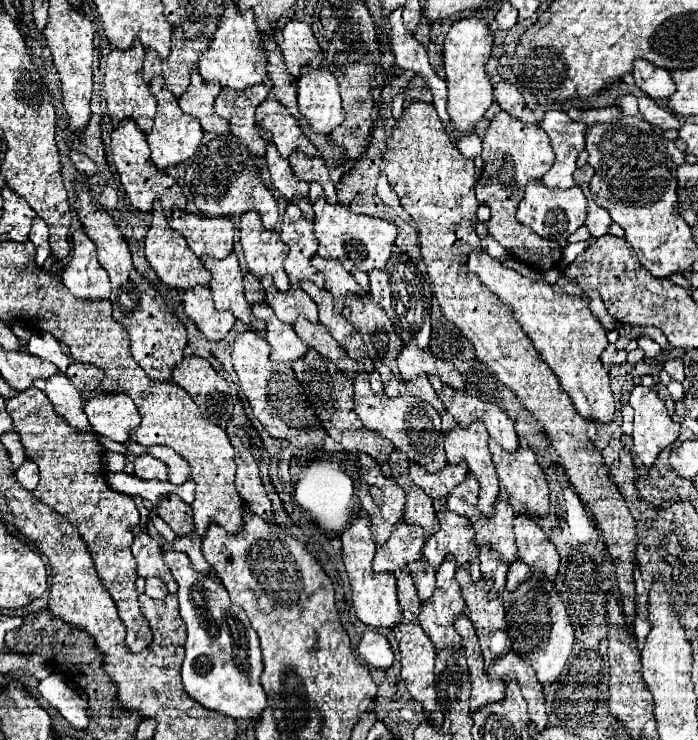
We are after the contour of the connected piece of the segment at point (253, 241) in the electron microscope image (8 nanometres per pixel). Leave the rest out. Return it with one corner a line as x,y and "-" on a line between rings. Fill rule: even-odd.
254,210
240,218
240,244
244,248
248,270
256,278
270,274
274,278
274,286
280,292
290,288
288,274
282,268
282,262
288,256
288,246
276,232
270,232
262,226
260,214

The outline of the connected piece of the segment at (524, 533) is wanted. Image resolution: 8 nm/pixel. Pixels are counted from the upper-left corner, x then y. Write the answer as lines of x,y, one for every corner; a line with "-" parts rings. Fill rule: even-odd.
520,514
514,518
514,534
520,560
530,570
540,570
544,576
550,578
550,582
556,580
560,556
556,552
556,546
540,530
540,526
530,516

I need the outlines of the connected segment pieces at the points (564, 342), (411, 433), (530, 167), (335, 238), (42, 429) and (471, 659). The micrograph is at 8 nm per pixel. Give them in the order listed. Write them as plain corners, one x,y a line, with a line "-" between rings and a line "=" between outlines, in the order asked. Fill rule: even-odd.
472,252
468,256
468,268
480,278
480,282
484,282
484,286
488,286
488,290
498,296
504,306
510,308
514,320
518,320
522,330
534,342
534,348
540,352
542,360
558,376
580,416
596,424
612,424
616,418
616,408
609,373
600,362
600,354
608,346
608,340
606,330
588,310
588,300
566,292
556,292
544,280
528,280
516,270
502,266
500,260
488,256
486,252
=
360,372
354,380
354,406
362,424
368,426
372,432
380,434
382,438
390,440
404,454
408,454
410,462
420,464
430,474
436,474
446,466
444,434
442,434
440,418
428,402
416,396
388,398
386,394
372,394
368,374
=
500,112
492,118
486,136
482,140
482,174
476,182
476,198
480,204
488,206
492,212
492,218
488,222
488,232
494,236
512,258
522,260
534,270
546,272
560,264
562,250
558,242
544,240
526,226
522,226
516,218
516,210
524,198
524,186
530,180
540,180
548,168
552,168
554,152
550,148
550,140
546,132
538,124
524,124
518,118
=
312,204
316,212
314,220
314,234
318,240
318,254
328,260
338,260
346,270
358,268
362,272
370,270
384,270
392,256
392,246
398,236
398,228
394,222
354,214
344,206
330,206
330,204
=
34,386
6,400
6,412
14,420
14,430
20,434
26,456
40,468
40,482
34,496
54,512
60,512
80,532
94,560
100,582
110,592
118,616
126,626
126,646
130,652
142,652
152,642
152,632
138,608
138,592
134,586
136,562
130,550
134,542
132,532
140,524
140,514
132,496
114,492
108,486
102,468
102,456
106,450
98,434
92,428
74,430
60,414
56,414
48,396
=
460,616
454,622
456,632
464,640
464,654
468,662
468,672
470,672
470,684
472,684
472,694
470,694
470,710
474,712
480,706
488,706
492,702
502,702
506,686
498,678
488,678
484,670
484,660
482,652
478,646
478,638
474,634
474,626
466,616

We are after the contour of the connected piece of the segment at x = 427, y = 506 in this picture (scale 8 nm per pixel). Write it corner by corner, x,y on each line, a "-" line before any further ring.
396,478
396,482
404,488
406,492
406,512
404,512
404,522
416,524
424,530
426,538
436,534
438,530
438,520
436,512
432,506
432,500
416,486
410,482
410,478

